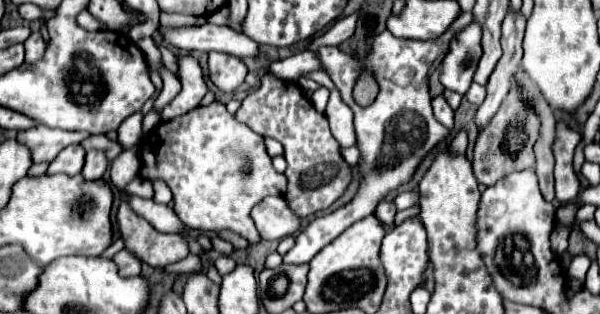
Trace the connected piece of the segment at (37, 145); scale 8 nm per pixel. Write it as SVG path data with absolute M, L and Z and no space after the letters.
M37 126L35 130L25 130L17 134L17 140L27 144L33 162L51 162L65 146L69 144L79 144L91 134L87 132L69 132L61 128L47 128L47 126Z

